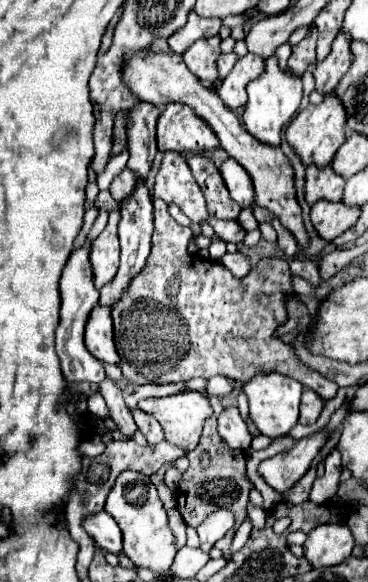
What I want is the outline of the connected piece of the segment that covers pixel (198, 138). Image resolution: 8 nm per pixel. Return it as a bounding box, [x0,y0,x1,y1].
[158,104,219,152]

